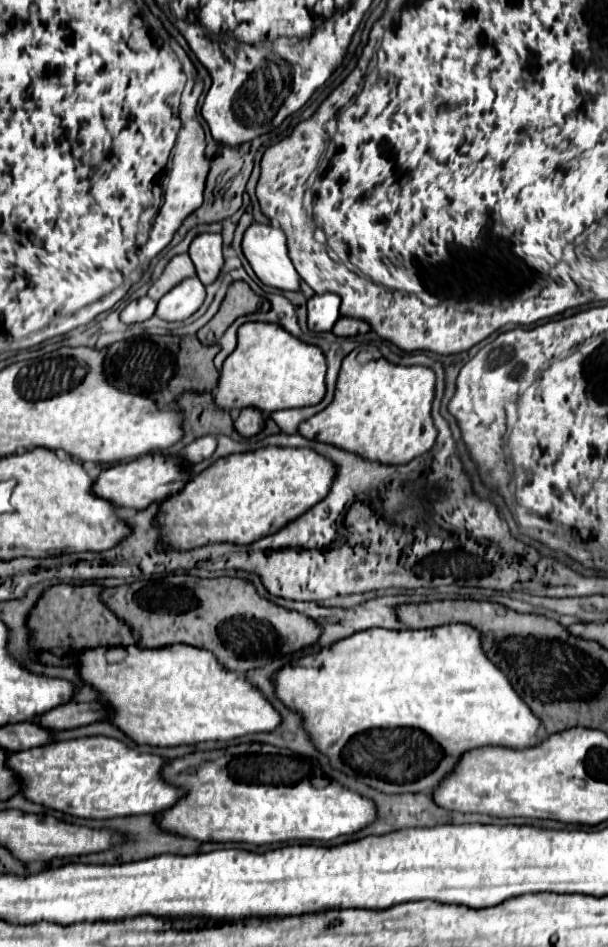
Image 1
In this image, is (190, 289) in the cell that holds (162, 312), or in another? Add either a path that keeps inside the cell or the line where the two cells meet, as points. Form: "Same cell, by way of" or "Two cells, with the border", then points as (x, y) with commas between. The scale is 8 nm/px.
Same cell, by way of (173, 300)

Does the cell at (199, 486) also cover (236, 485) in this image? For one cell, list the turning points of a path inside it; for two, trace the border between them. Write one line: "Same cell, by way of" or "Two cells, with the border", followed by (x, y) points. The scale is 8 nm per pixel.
Same cell, by way of (217, 482)

